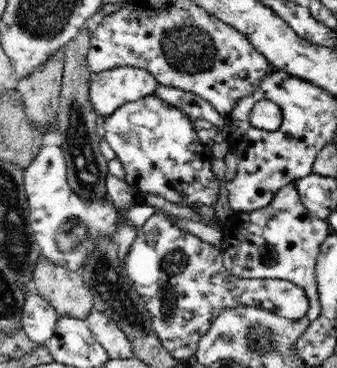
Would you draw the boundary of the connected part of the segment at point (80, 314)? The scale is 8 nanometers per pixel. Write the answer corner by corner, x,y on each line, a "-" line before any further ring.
48,259
37,262
31,286
46,303
50,303
59,317
86,321
94,309
92,291
81,273
56,266

